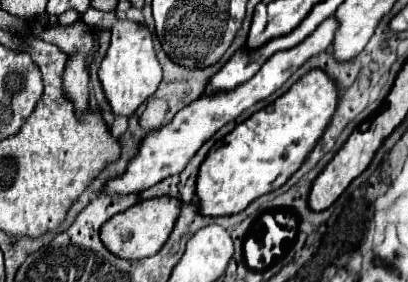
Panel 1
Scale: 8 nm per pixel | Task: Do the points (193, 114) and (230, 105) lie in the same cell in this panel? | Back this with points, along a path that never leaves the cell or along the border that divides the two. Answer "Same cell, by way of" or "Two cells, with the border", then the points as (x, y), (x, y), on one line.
Same cell, by way of (211, 107)

